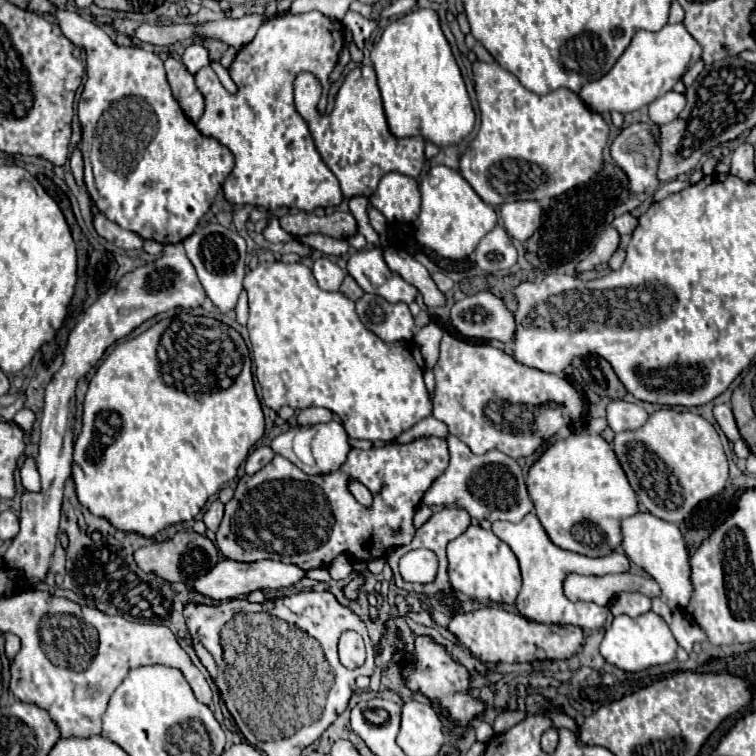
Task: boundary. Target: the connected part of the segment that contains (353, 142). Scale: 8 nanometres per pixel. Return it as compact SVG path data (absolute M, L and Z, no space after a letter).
M358 64L346 76L342 88L336 94L336 104L330 114L320 116L318 112L308 112L306 106L302 108L302 116L310 124L310 132L314 136L316 148L328 168L340 182L344 198L354 196L370 196L380 178L388 172L402 172L412 178L420 176L420 168L426 162L424 156L424 138L410 136L410 138L396 138L386 122L386 114L382 110L382 98L376 84L376 72L372 66Z

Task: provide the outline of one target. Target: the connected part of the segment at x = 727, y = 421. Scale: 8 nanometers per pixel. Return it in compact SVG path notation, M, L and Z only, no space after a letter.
M716 404L712 412L714 412L714 418L716 418L718 426L720 426L722 432L726 434L726 438L728 438L730 442L736 442L736 440L740 438L740 432L738 432L738 428L736 428L736 420L734 420L734 416L732 416L730 406L726 406L726 404Z

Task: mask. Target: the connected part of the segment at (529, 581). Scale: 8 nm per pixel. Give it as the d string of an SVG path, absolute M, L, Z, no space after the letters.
M536 514L524 516L522 522L494 522L492 532L506 542L512 552L516 554L522 570L522 590L516 602L516 608L520 614L528 620L536 620L542 624L574 624L586 630L598 630L604 626L608 608L602 608L598 604L584 604L584 602L570 602L564 596L564 580L570 574L620 574L628 570L628 558L622 552L610 552L602 558L590 558L584 554L576 554L570 550L562 550L560 546L554 546L554 542L544 532L540 520Z

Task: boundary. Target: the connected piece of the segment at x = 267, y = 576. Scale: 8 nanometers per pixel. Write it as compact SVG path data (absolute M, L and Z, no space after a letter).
M222 560L218 562L206 576L192 582L192 588L200 594L212 598L212 600L232 600L238 596L246 596L254 590L266 590L266 588L284 588L292 586L306 578L306 570L300 566L290 566L286 562L274 562L274 560L258 560L258 562L236 562L236 560Z

